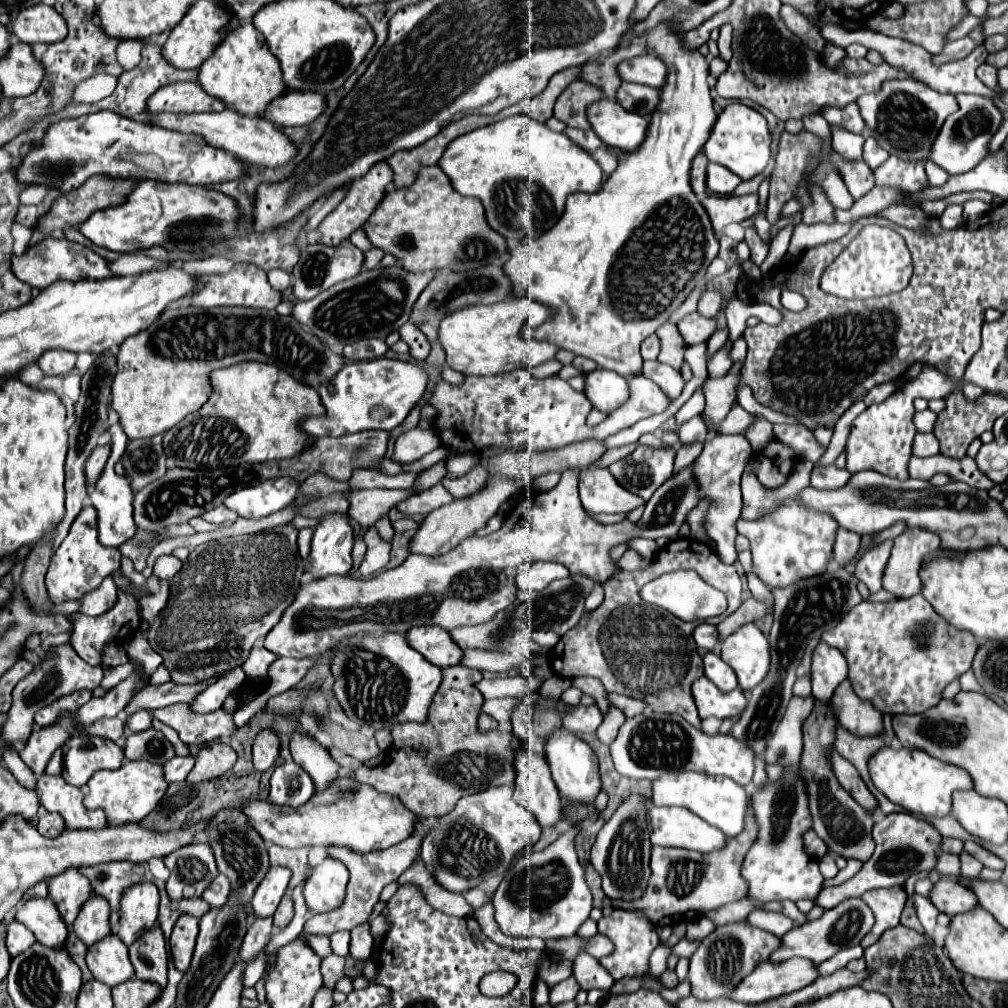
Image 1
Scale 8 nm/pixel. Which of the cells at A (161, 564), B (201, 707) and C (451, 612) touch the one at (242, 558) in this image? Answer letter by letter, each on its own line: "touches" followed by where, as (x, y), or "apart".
A: touches (177, 572)
B: touches (230, 669)
C: touches (280, 616)

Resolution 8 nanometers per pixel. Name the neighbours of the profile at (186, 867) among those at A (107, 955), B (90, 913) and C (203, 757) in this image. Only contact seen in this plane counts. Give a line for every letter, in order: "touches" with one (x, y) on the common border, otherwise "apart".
A: apart
B: apart
C: apart

